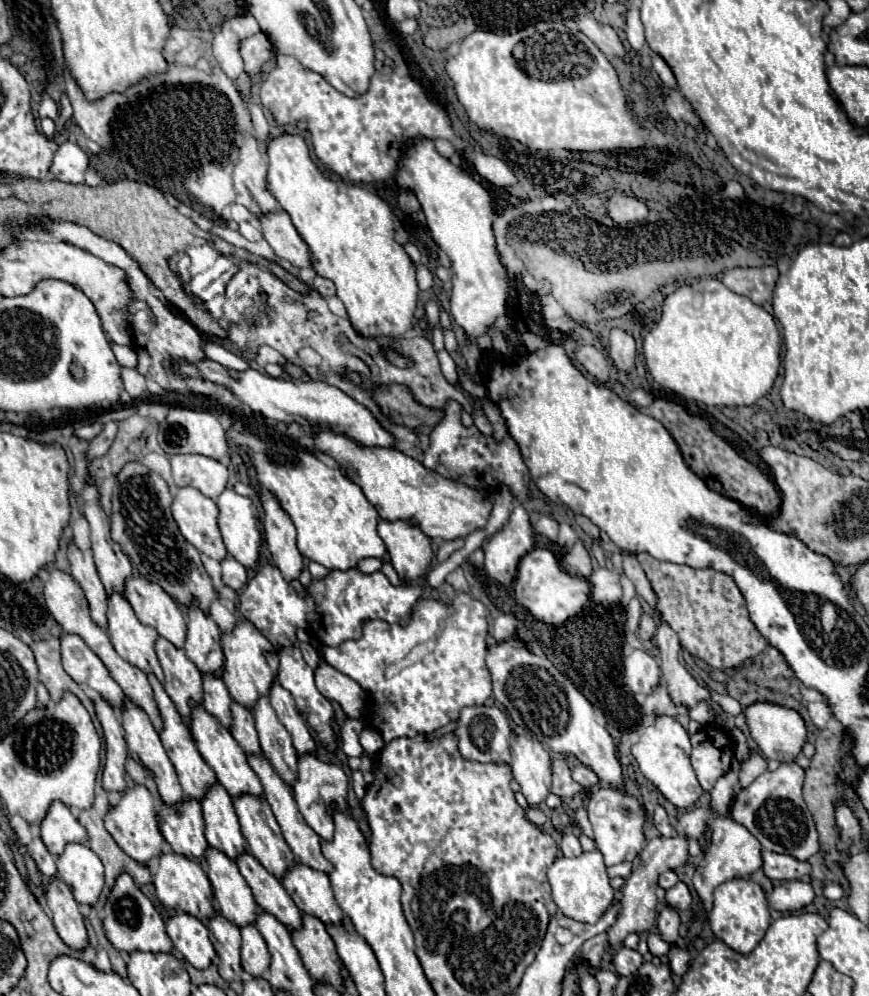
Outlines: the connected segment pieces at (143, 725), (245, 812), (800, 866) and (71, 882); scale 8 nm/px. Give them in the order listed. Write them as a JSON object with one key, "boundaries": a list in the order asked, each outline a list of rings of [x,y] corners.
{"boundaries":[[[[131,701],[125,703],[125,709],[121,711],[121,725],[125,729],[125,741],[129,745],[129,755],[139,761],[143,767],[147,767],[153,775],[155,775],[155,783],[159,787],[159,797],[165,805],[177,805],[179,801],[183,801],[183,789],[177,781],[177,773],[173,769],[173,763],[169,761],[163,745],[161,745],[161,739],[157,735],[157,731],[153,729],[147,713],[139,707],[135,707]]],[[[241,795],[241,797],[237,797],[233,803],[235,803],[235,811],[237,811],[237,817],[239,817],[239,823],[241,823],[243,837],[245,837],[247,843],[249,843],[251,855],[253,855],[271,875],[275,875],[277,879],[281,879],[283,873],[287,873],[287,869],[291,869],[291,865],[295,865],[295,855],[291,853],[289,845],[285,843],[283,833],[281,833],[281,827],[279,827],[279,823],[275,821],[275,817],[273,817],[273,813],[271,813],[271,807],[269,807],[263,799],[257,799],[257,797],[253,797],[253,795]]],[[[763,851],[763,871],[771,881],[793,881],[809,875],[811,865],[791,855]]],[[[69,843],[63,855],[57,857],[57,873],[59,879],[63,879],[69,885],[77,903],[97,903],[105,885],[103,863],[87,845]]]]}

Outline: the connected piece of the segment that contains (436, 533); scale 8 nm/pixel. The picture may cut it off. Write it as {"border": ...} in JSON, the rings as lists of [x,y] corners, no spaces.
{"border":[[[327,429],[319,431],[315,437],[315,447],[331,455],[345,469],[347,477],[363,489],[365,497],[379,511],[383,521],[415,521],[427,537],[451,541],[485,527],[491,515],[493,493],[475,491],[463,483],[445,479],[397,449],[359,447],[349,437],[335,435]]]}

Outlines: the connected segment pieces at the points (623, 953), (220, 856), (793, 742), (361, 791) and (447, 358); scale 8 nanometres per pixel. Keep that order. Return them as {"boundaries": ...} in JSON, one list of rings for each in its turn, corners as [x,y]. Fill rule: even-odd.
{"boundaries":[[[[621,945],[621,949],[613,951],[611,961],[613,961],[615,971],[617,971],[619,975],[631,975],[631,973],[635,973],[635,971],[639,969],[639,965],[643,963],[643,957],[641,957],[637,951],[627,949],[627,947]]],[[[207,849],[203,867],[213,885],[219,913],[237,927],[255,923],[259,907],[237,869],[237,863],[217,849]]],[[[753,703],[745,709],[745,717],[747,717],[751,737],[755,739],[755,743],[759,745],[759,749],[767,759],[777,759],[779,763],[793,763],[801,753],[803,745],[807,743],[805,721],[793,709],[771,705],[771,703]]],[[[355,770],[352,772],[351,787],[358,799],[361,800],[365,796],[367,784],[361,771]]],[[[441,351],[441,371],[447,377],[447,381],[451,381],[451,385],[461,389],[459,375],[457,375],[457,365],[455,365],[455,361],[451,359],[451,355],[447,351]]]]}

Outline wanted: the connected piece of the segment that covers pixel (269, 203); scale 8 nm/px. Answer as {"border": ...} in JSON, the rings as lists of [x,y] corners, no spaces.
{"border":[[[249,135],[239,147],[239,159],[233,165],[233,183],[237,191],[237,203],[245,205],[257,217],[279,207],[267,189],[267,159],[253,135]]]}

